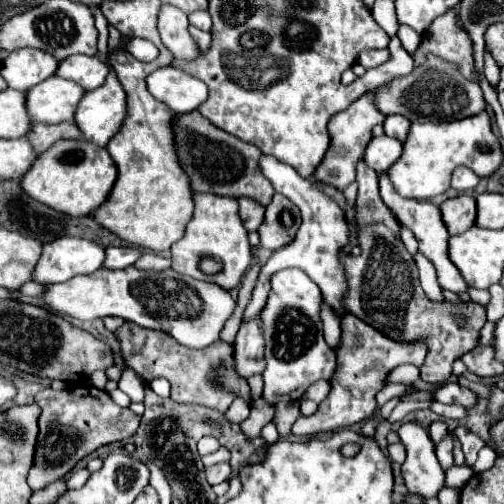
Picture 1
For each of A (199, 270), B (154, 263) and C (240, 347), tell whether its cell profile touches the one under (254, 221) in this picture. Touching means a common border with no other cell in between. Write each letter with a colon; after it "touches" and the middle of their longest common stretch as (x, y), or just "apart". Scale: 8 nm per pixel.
A: touches (240, 217)
B: apart
C: apart

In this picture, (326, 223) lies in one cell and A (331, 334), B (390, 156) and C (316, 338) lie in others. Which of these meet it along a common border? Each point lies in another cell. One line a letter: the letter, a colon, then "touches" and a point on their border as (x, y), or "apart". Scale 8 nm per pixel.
A: touches (331, 306)
B: apart
C: touches (291, 267)

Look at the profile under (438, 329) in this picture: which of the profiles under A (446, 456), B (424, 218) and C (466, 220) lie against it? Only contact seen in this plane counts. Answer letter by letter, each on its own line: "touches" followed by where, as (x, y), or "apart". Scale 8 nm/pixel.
A: apart
B: touches (385, 204)
C: apart

